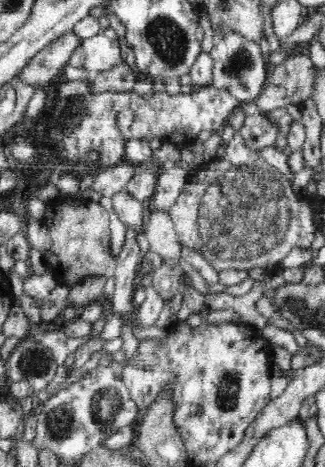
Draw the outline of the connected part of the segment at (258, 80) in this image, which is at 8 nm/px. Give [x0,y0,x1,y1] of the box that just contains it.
[208,28,268,103]

